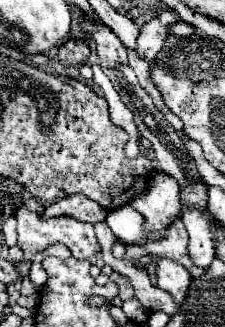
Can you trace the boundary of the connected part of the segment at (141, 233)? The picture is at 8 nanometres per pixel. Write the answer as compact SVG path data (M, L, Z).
M121 207L109 211L107 225L115 233L115 237L125 243L139 243L151 237L151 233L143 227L141 213L137 213L133 207Z

